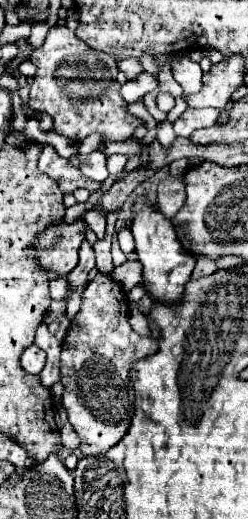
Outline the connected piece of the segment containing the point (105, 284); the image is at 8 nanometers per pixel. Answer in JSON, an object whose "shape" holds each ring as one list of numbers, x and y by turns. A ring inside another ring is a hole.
{"shape":[[97,273,95,281,83,291,81,309,63,341,61,383,65,391,61,403,67,411,69,423,81,439,81,453,85,457,103,455,129,431,135,411,135,391,129,371,133,363,159,351,157,339,141,337,131,329,127,309,129,303,123,287,115,283,111,275]]}

